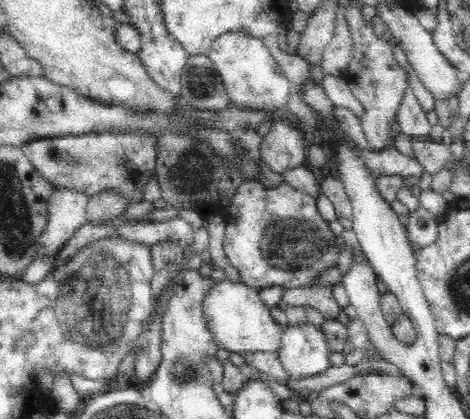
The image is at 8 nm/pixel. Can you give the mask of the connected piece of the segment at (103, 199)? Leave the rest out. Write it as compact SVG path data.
M100 192L87 197L85 208L86 223L92 225L108 224L110 220L119 218L126 211L127 204L115 194Z

